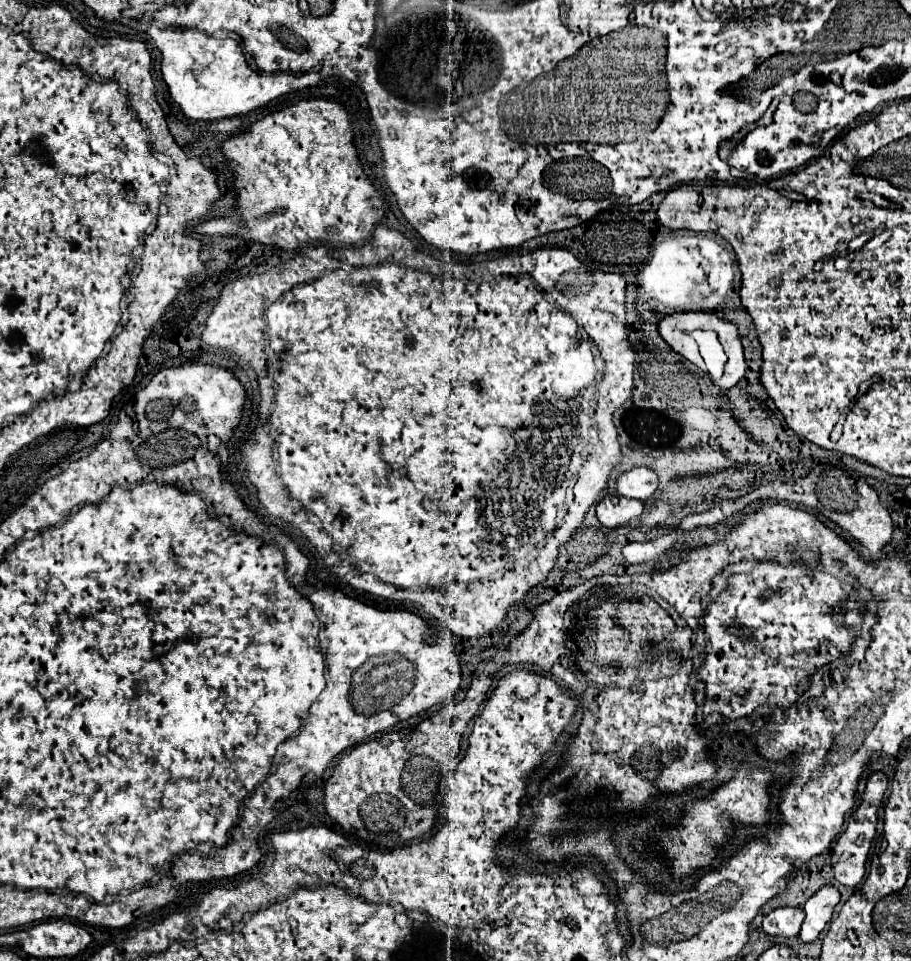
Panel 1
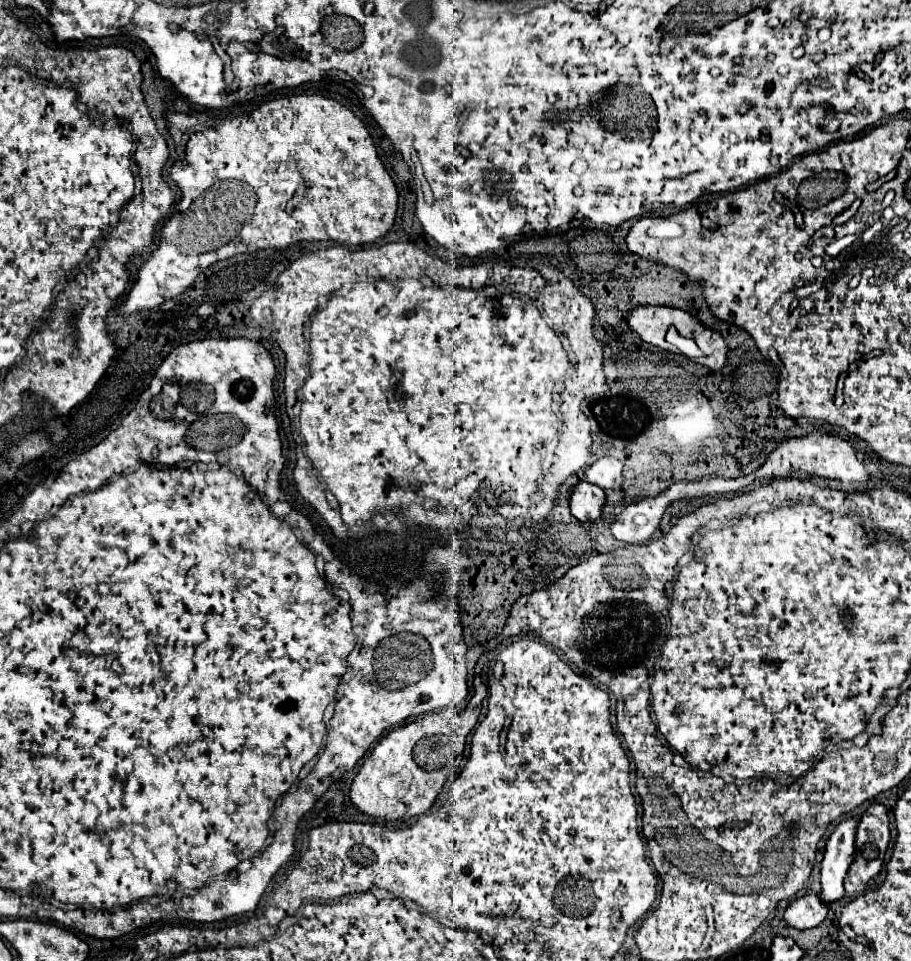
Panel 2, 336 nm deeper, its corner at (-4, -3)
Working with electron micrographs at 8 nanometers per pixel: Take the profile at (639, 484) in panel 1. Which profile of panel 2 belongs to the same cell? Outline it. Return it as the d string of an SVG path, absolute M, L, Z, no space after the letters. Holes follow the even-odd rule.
M602 457L594 461L590 467L586 467L584 475L586 481L602 487L602 489L614 489L622 485L622 471L624 463L614 459L614 457Z

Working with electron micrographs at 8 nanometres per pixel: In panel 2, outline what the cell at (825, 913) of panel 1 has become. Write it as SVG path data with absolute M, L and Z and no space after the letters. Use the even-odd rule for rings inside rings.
M850 817L842 821L830 839L826 841L824 859L820 863L822 869L822 893L820 897L826 903L838 901L846 895L844 891L844 877L848 873L850 863L854 861L854 839L856 839L858 819Z

